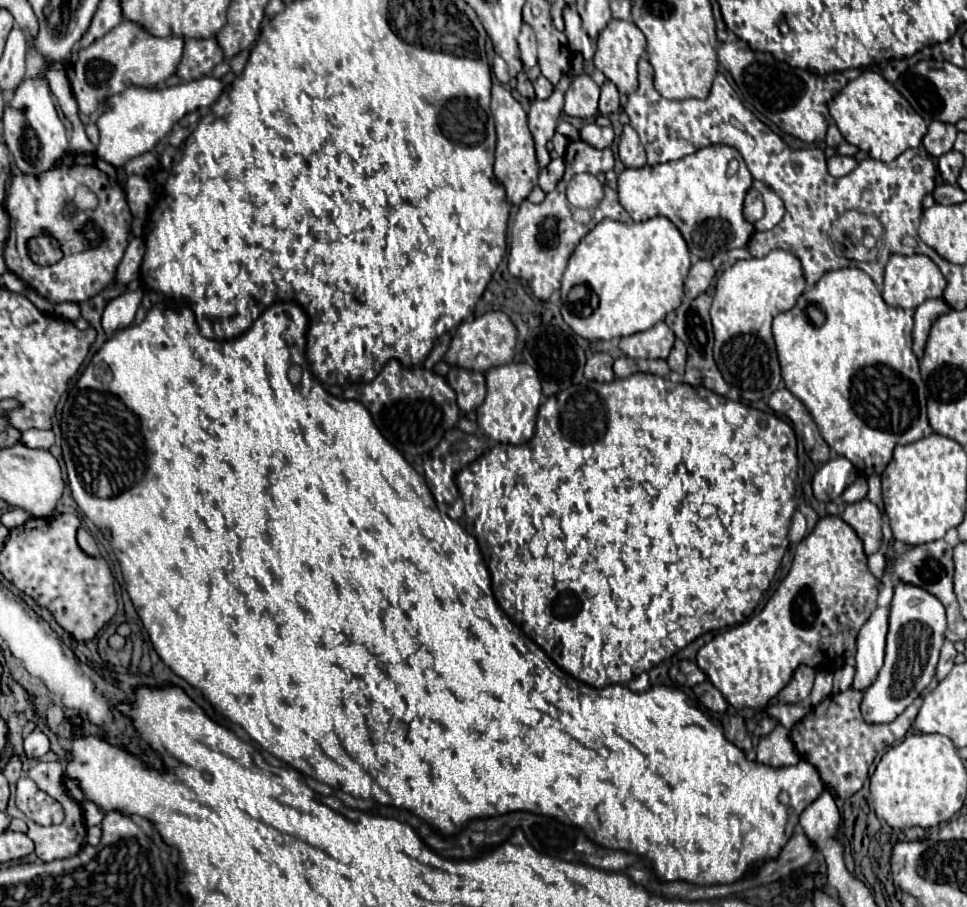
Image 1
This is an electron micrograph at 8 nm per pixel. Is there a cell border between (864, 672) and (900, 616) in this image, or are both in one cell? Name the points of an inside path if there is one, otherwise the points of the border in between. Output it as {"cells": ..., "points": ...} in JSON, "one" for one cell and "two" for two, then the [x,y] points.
{"cells":"two","points":[[864,691],[877,679],[879,670],[881,670],[885,663],[886,639],[891,611],[889,603],[893,600],[894,589]]}

